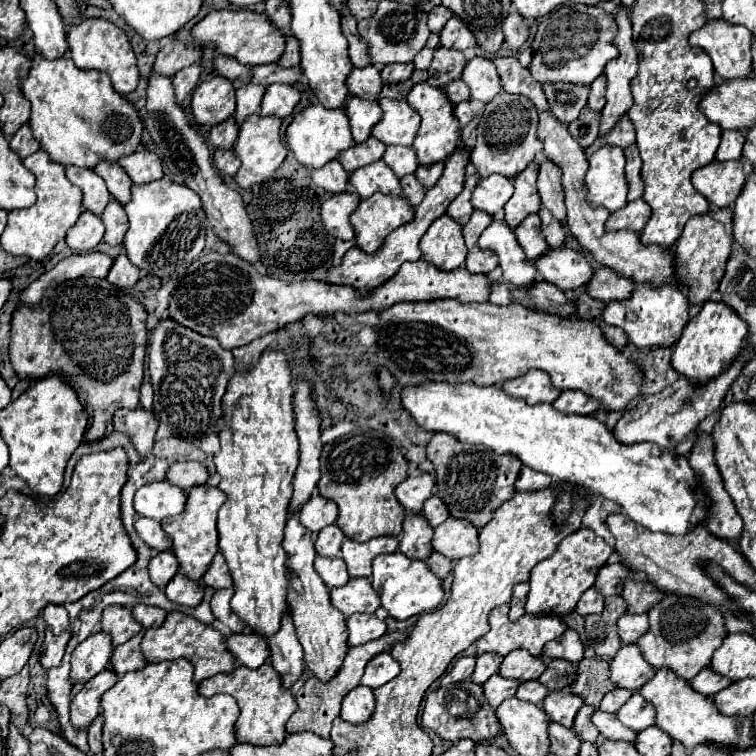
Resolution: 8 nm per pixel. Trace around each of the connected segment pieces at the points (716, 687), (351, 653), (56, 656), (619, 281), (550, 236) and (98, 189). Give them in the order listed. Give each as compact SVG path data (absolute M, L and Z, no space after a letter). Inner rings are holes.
M702 669L702 671L690 681L692 689L696 689L698 693L708 695L708 697L712 697L714 693L718 693L720 689L726 689L730 683L732 683L732 681L728 681L728 677L724 677L724 675L720 675L720 673L714 673L712 669Z
M396 631L396 633L386 633L384 637L380 637L380 639L376 639L376 641L370 641L370 643L366 643L366 645L350 647L350 649L348 649L348 655L344 657L344 663L342 663L338 675L336 675L332 681L328 681L328 683L322 683L322 681L318 681L316 677L310 677L310 679L300 687L300 691L296 693L298 709L296 709L296 713L288 719L286 731L288 731L288 733L312 731L312 733L316 733L316 735L320 735L320 737L328 737L328 735L330 735L330 729L332 729L332 721L340 715L342 699L344 699L354 687L360 685L360 679L362 679L362 675L364 675L366 663L368 663L372 657L376 657L378 653L390 651L390 647L392 647L394 643L400 643L400 641L404 641L406 637L408 637L406 631L402 631L402 633Z
M50 629L46 631L46 639L44 639L44 647L42 647L42 657L40 657L42 667L50 669L50 667L60 665L70 637L72 637L70 631L64 631L60 635L54 635Z
M600 267L600 269L594 271L594 277L586 285L586 291L594 299L602 299L602 301L608 303L608 301L632 297L632 287L634 287L634 281L614 273L608 267Z
M540 209L538 215L542 217L542 233L544 233L548 245L550 245L552 249L564 247L564 243L566 243L566 231L564 231L562 223L556 221L556 219L552 217L552 213L548 213L548 209Z
M74 165L66 167L66 177L72 185L82 189L84 207L88 211L92 211L94 215L102 215L110 201L110 191L108 191L106 183L92 169L80 169Z

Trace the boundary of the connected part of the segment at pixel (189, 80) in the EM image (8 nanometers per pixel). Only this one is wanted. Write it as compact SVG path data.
M200 63L184 67L174 75L174 91L176 91L176 101L178 103L182 103L184 97L198 85L200 75L202 75L202 65Z

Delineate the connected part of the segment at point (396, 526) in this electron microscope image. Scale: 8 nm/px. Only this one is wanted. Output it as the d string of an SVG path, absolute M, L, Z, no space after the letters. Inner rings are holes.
M356 429L340 439L326 443L320 457L322 479L318 493L338 505L338 527L354 541L368 541L382 535L398 537L402 533L404 507L394 497L396 485L408 477L408 461L400 447L380 431ZM362 455L362 465L358 465Z

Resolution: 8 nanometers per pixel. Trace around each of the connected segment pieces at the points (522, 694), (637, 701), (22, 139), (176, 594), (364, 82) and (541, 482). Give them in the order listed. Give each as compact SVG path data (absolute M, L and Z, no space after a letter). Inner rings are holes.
M524 681L518 687L516 697L522 701L530 701L534 705L538 705L540 701L544 701L544 697L548 695L548 689L544 689L544 685L540 681Z
M634 693L626 701L626 705L620 707L620 711L616 715L618 715L618 719L626 727L634 729L636 733L640 733L640 731L656 725L656 711L652 709L652 705L648 701L644 701L644 697L640 693Z
M22 125L22 127L18 129L18 133L10 139L10 149L16 151L22 159L26 159L28 155L36 153L36 151L40 149L40 145L38 145L38 141L32 137L30 127L28 127L28 125Z
M178 573L166 587L166 595L170 601L180 603L180 605L188 605L188 607L196 607L200 605L202 597L204 597L204 587L198 581L192 581L188 577L182 577L182 573Z
M374 65L364 67L364 69L354 69L348 77L348 89L354 97L366 99L366 101L378 101L378 95L382 91L382 77L380 69Z
M436 433L430 439L426 451L436 469L436 495L440 495L448 505L452 517L466 519L478 529L482 529L494 517L494 511L514 495L514 487L516 491L536 491L552 485L552 479L546 473L536 473L534 469L522 467L520 459L512 455L492 453L492 449L484 449L482 445L460 443L448 433Z

